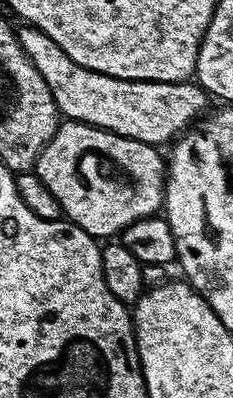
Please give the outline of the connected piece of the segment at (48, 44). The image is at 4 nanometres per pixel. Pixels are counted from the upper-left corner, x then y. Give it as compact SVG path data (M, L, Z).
M29 23L21 27L23 29L17 30L20 47L36 71L44 75L44 83L48 83L48 91L52 91L52 99L56 99L58 112L63 118L82 121L85 125L107 129L121 137L162 147L162 144L165 146L185 133L207 112L208 94L193 80L160 83L116 79L112 75L80 67L80 63L72 60L44 31Z

